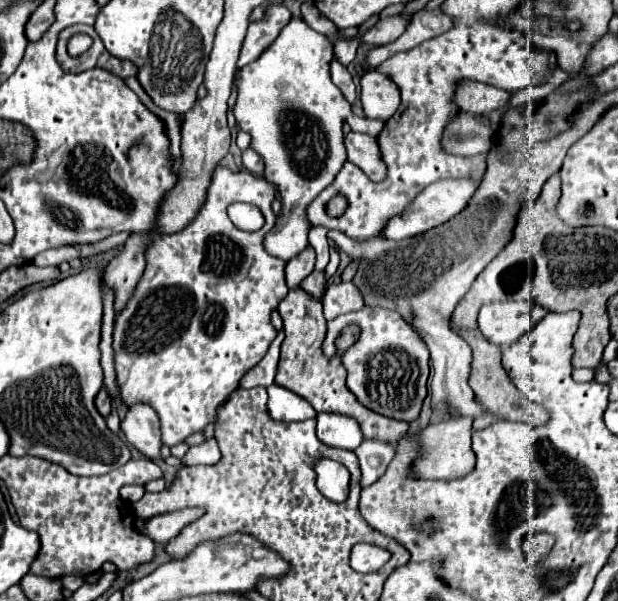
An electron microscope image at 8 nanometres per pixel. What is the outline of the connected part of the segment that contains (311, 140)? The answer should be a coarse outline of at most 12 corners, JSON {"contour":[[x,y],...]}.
{"contour":[[301,17],[235,71],[235,119],[283,203],[269,255],[347,159],[333,43]]}

